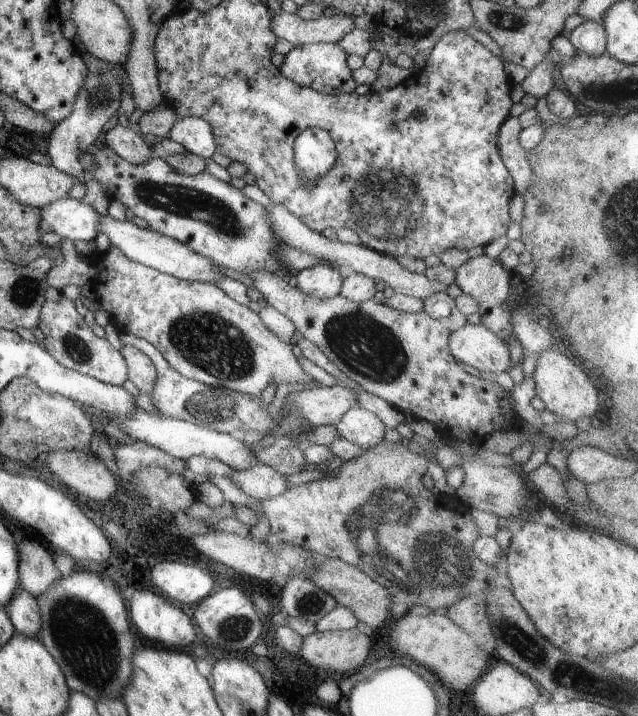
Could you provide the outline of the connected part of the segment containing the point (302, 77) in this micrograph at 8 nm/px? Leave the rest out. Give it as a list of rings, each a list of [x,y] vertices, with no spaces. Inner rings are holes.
[[[318,42],[295,46],[284,56],[279,70],[282,76],[298,86],[306,86],[322,94],[351,94],[357,88],[352,78],[353,71],[347,64],[347,54],[337,43]]]

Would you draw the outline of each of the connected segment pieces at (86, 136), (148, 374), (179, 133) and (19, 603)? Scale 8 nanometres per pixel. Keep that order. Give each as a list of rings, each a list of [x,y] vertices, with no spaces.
[[[110,72],[89,73],[86,76],[86,82],[82,84],[82,88],[76,96],[72,113],[55,126],[47,140],[47,154],[50,155],[52,165],[57,170],[68,173],[74,178],[80,178],[82,184],[86,184],[89,175],[79,161],[80,154],[84,151],[91,151],[101,131],[115,121],[121,105],[122,89],[123,87],[118,84],[118,80]]]
[[[121,343],[120,351],[126,360],[128,379],[132,381],[140,393],[150,395],[157,374],[152,360],[133,345]]]
[[[196,117],[179,119],[168,134],[173,140],[200,158],[212,158],[217,146],[210,124]]]
[[[20,586],[15,590],[14,596],[5,604],[5,609],[16,633],[37,638],[41,619],[37,598],[32,593]]]

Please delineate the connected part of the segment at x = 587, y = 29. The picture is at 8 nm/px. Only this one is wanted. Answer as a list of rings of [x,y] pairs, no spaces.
[[[586,21],[571,33],[570,43],[581,55],[598,58],[607,53],[607,36],[601,23]]]

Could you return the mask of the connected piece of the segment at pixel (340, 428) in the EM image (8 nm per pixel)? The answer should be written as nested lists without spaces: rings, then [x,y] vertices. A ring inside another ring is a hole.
[[[361,407],[350,408],[346,414],[342,414],[340,422],[334,424],[342,439],[360,446],[376,446],[384,439],[385,425],[378,416]]]

